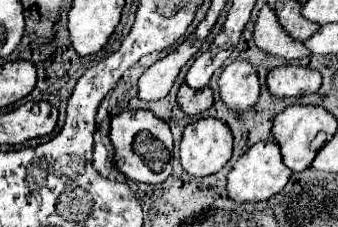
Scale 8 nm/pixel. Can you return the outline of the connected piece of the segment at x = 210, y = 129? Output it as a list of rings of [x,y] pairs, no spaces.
[[[213,117],[185,127],[181,139],[181,165],[193,177],[217,173],[231,157],[233,135],[229,127]]]

